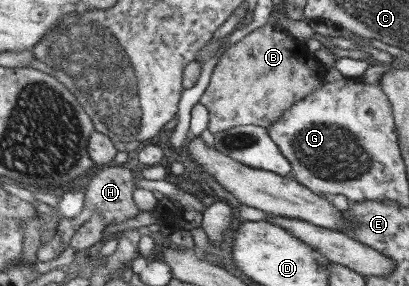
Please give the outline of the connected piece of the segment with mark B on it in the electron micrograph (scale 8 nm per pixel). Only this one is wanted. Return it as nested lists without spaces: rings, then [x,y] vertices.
[[[264,24],[221,53],[201,104],[210,113],[209,130],[214,135],[235,126],[267,128],[288,107],[302,101],[324,83],[325,68],[284,28]]]

